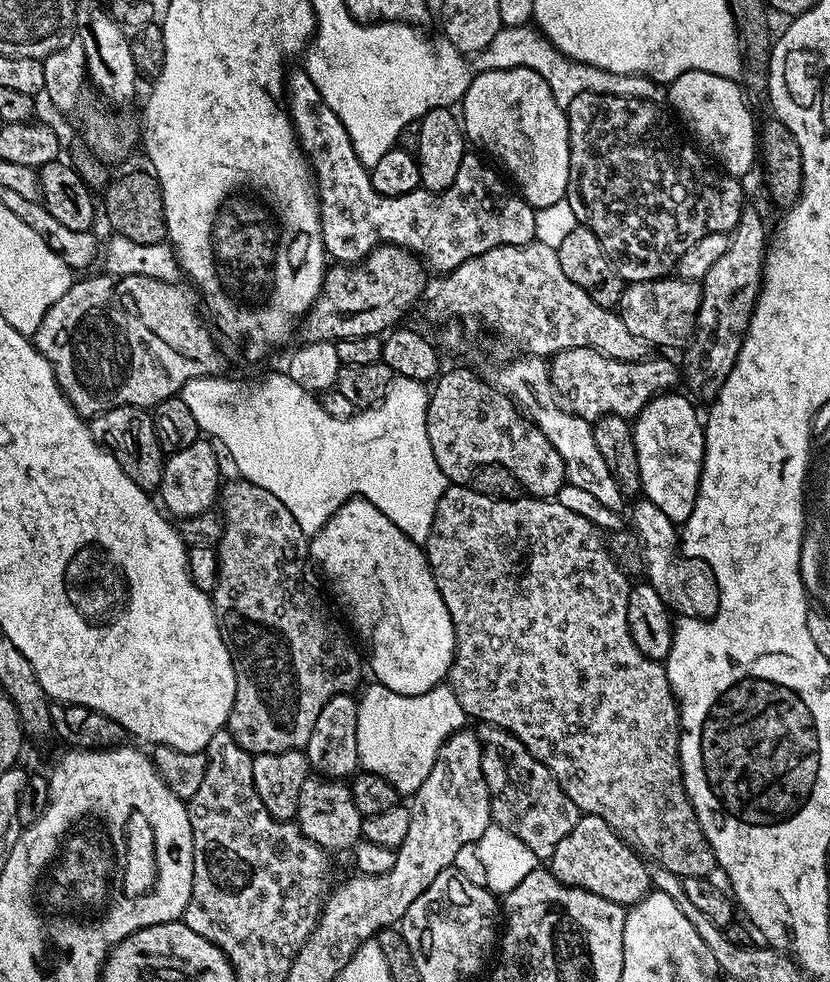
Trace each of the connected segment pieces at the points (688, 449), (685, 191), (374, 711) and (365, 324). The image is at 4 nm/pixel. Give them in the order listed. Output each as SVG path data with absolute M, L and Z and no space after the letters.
M669 390L654 399L645 406L642 411L635 416L632 424L632 437L634 438L634 446L638 450L638 470L640 471L640 487L643 495L650 501L654 502L654 506L658 506L658 510L662 510L662 514L666 514L666 518L670 518L673 524L682 526L686 522L686 518L690 518L690 510L694 510L694 502L698 494L698 486L700 485L700 475L702 474L702 466L704 465L704 426L702 416L696 413L697 405L693 403L687 395L679 396L679 391Z
M583 92L578 94L578 98L574 98L574 102L570 102L570 106L566 109L568 113L568 137L570 138L570 178L568 179L568 195L566 197L567 211L574 217L577 225L588 227L594 232L598 242L601 243L602 250L606 251L606 256L611 265L614 266L615 272L625 280L625 283L667 277L675 269L682 254L686 250L690 250L690 246L694 246L694 242L706 238L706 234L714 234L715 232L731 233L746 207L746 201L744 201L744 194L746 198L745 185L737 177L728 175L719 167L711 166L712 168L708 168L709 161L702 155L701 149L693 146L687 139L684 141L668 125L667 118L660 113L660 107L659 103L650 100L639 100L633 96Z
M447 683L426 690L426 694L414 694L410 698L394 694L381 684L369 684L369 688L365 687L358 696L358 758L363 771L382 774L382 778L386 778L386 782L390 782L390 786L394 786L394 790L399 792L401 797L411 797L415 788L426 782L426 774L436 761L436 752L442 750L442 746L453 732L461 731L460 707L458 702L453 700L452 689Z
M381 244L358 264L337 263L332 267L325 271L319 298L298 325L301 341L335 342L355 336L380 336L399 325L424 292L426 269L420 257L392 244Z

